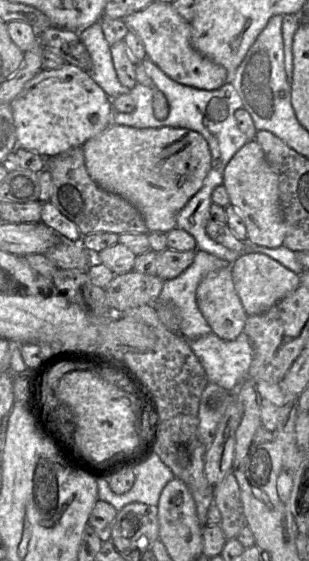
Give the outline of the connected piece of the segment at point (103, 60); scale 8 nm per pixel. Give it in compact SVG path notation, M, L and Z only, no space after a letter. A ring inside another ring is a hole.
M101 21L79 32L79 37L92 60L92 68L88 72L91 78L111 99L128 92L118 80L112 60L111 46L104 37Z

